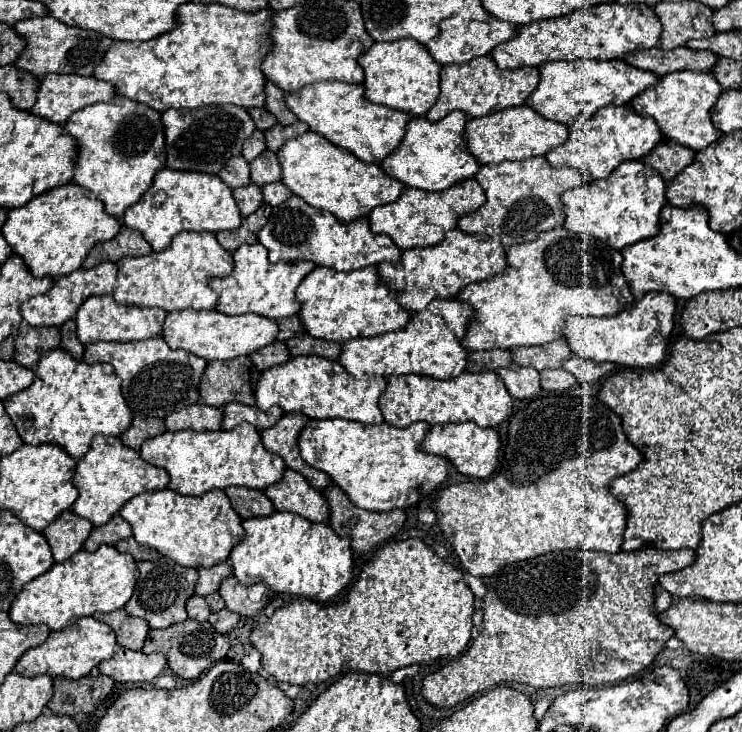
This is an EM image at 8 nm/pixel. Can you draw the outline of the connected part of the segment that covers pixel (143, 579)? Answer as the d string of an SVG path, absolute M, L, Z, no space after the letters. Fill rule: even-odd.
M159 557L157 561L135 561L139 569L139 579L135 583L133 597L123 607L129 615L143 617L151 629L167 629L179 621L187 619L185 601L193 595L197 583L197 571L189 567L179 567L175 561L167 557Z

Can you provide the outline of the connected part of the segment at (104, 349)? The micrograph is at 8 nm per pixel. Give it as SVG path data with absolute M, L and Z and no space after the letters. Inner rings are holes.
M161 337L145 341L115 341L115 343L91 343L85 347L85 363L111 363L121 379L121 393L135 415L165 417L187 405L199 401L199 379L207 361L187 351L173 351Z

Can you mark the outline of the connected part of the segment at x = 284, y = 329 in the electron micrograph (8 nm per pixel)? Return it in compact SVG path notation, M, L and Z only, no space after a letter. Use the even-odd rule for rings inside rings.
M295 315L287 317L287 319L279 319L277 325L279 325L279 335L277 335L279 341L287 341L287 339L291 339L295 335L303 335L305 333L303 325L299 323L299 317L295 317Z

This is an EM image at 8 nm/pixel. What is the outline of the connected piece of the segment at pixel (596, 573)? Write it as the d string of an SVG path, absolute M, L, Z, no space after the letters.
M645 547L645 549L637 549L631 553L601 553L601 551L587 551L587 549L577 549L577 551L555 551L555 553L545 553L527 561L519 561L519 563L511 563L501 567L495 575L491 575L487 579L487 593L483 595L483 623L479 627L479 635L467 645L467 649L461 653L459 659L453 659L449 665L445 665L443 669L429 673L423 679L421 685L421 695L427 703L435 705L435 707L455 707L457 703L473 697L475 693L485 693L491 687L499 685L499 683L507 683L507 681L515 681L515 683L525 683L531 687L563 687L563 685L579 685L579 683L587 683L587 685L607 685L607 683L617 683L617 681L627 681L629 677L635 677L637 673L645 671L655 657L663 651L665 641L669 637L673 637L675 633L671 631L671 627L663 625L659 619L659 609L655 605L661 587L659 587L659 575L663 573L673 573L673 571L681 571L685 567L689 567L695 561L695 551L691 549L677 549L677 551L663 551L663 549L653 549L653 547Z

